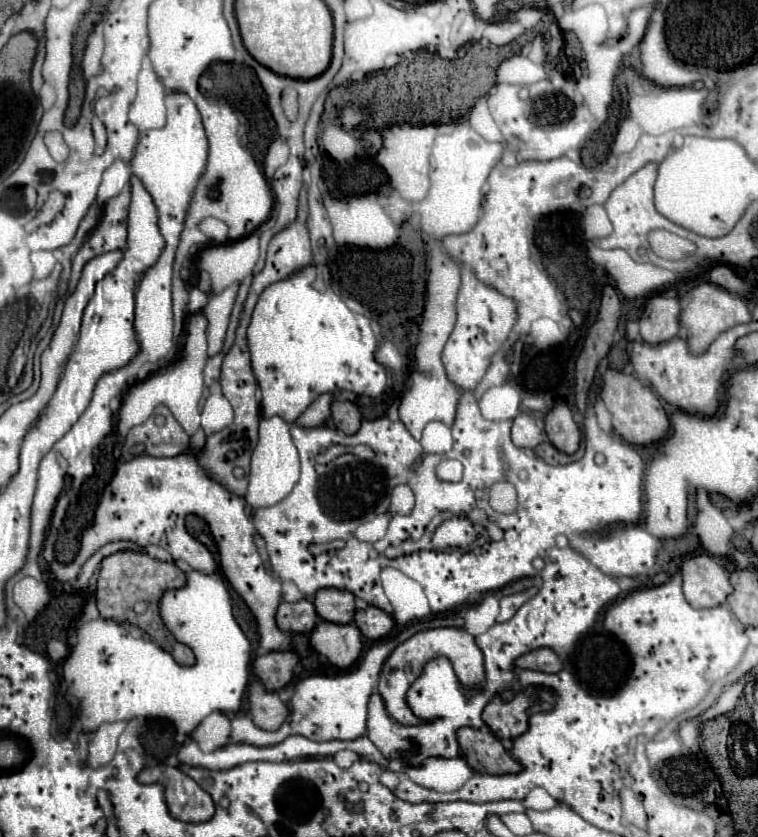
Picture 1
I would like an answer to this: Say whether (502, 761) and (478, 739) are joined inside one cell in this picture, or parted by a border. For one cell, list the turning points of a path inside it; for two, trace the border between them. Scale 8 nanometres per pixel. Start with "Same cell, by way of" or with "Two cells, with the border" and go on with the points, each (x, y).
Same cell, by way of (487, 760)

